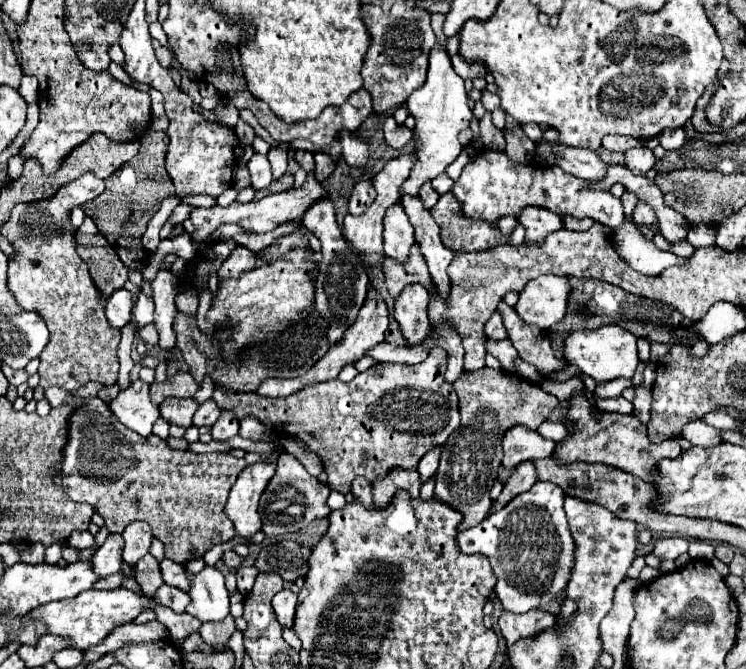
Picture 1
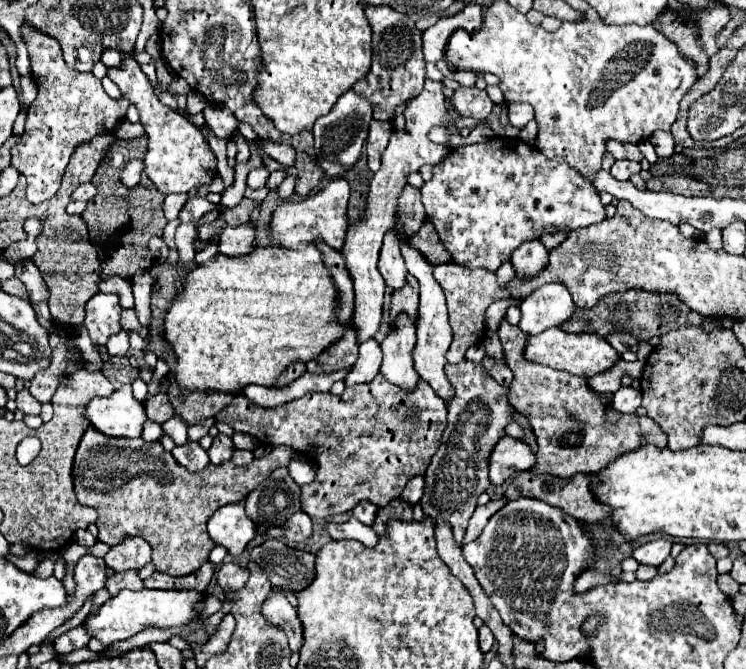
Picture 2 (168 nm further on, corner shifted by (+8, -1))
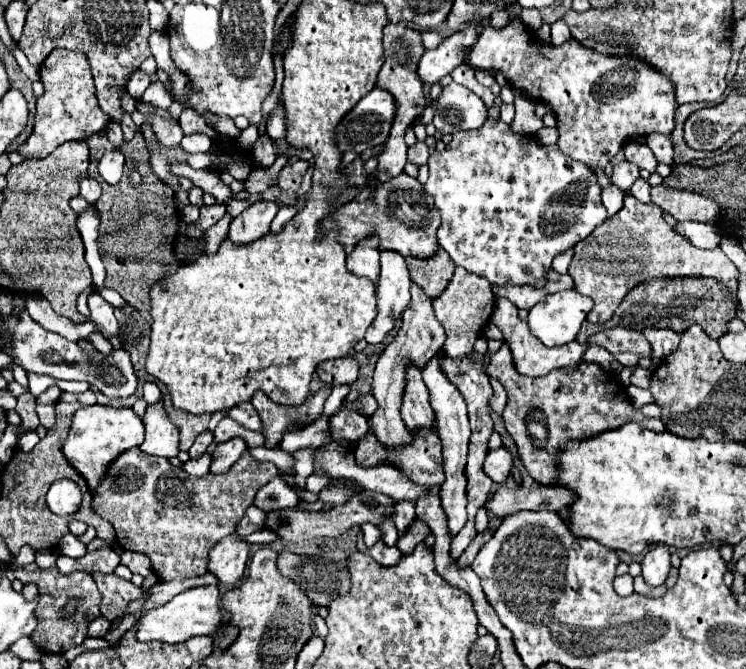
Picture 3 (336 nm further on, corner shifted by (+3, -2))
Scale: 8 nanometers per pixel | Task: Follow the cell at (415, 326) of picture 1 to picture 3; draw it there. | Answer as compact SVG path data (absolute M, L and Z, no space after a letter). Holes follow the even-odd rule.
M414 363L406 365L402 419L404 419L410 433L420 427L434 425L434 411L428 403L428 389L426 389L426 383L422 381L420 369Z

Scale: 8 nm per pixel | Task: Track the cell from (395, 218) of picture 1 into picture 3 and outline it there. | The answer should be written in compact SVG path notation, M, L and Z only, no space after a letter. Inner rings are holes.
M396 251L380 253L380 283L376 289L378 295L378 315L370 329L366 331L368 343L380 343L386 333L400 319L404 307L410 303L410 273L404 257Z

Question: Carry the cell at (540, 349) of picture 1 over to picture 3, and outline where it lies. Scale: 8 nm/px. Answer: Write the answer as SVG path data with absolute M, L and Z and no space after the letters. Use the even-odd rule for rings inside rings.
M502 343L498 353L490 357L488 375L496 377L508 393L508 403L502 413L506 429L518 445L522 465L530 477L542 485L556 483L558 455L568 441L584 441L604 431L618 429L630 421L656 433L666 431L660 419L644 417L632 407L618 375L600 369L596 363L586 363L580 371L568 371L564 367L554 369L544 377L524 377L516 371L508 343Z

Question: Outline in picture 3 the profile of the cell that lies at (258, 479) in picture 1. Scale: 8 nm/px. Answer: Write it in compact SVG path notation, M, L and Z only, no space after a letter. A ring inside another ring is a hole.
M236 533L228 535L210 549L208 571L214 573L220 581L234 585L244 575L248 551L250 551L250 543L246 543L240 535Z

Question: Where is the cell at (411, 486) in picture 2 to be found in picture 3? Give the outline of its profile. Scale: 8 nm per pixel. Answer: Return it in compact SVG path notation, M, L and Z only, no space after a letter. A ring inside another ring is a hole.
M396 501L394 503L392 521L396 523L396 529L400 531L400 535L406 531L408 523L412 523L412 519L416 517L414 509L416 509L416 501Z

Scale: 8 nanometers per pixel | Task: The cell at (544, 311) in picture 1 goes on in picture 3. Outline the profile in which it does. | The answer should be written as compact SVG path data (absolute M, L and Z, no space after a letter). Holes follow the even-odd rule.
M574 289L550 293L530 309L530 331L544 345L570 343L576 339L576 333L590 309L592 299Z

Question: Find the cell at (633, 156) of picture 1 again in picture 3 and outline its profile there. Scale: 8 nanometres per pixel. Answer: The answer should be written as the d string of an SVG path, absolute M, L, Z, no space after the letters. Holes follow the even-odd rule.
M622 161L618 165L614 165L614 173L612 173L612 183L622 189L628 191L632 187L632 183L640 177L640 167L636 167L630 161Z

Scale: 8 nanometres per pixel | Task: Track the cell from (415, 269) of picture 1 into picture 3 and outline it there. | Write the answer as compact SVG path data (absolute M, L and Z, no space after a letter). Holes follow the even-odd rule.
M415 283L410 287L411 301L410 305L402 313L402 327L394 335L392 343L384 347L384 351L378 357L374 377L372 377L372 395L378 403L378 409L370 417L370 429L374 435L380 437L384 445L402 445L410 441L410 435L406 431L406 425L400 417L400 403L402 403L402 393L404 393L404 359L416 359L420 363L420 369L424 363L442 349L444 345L444 327L434 315L432 299Z

